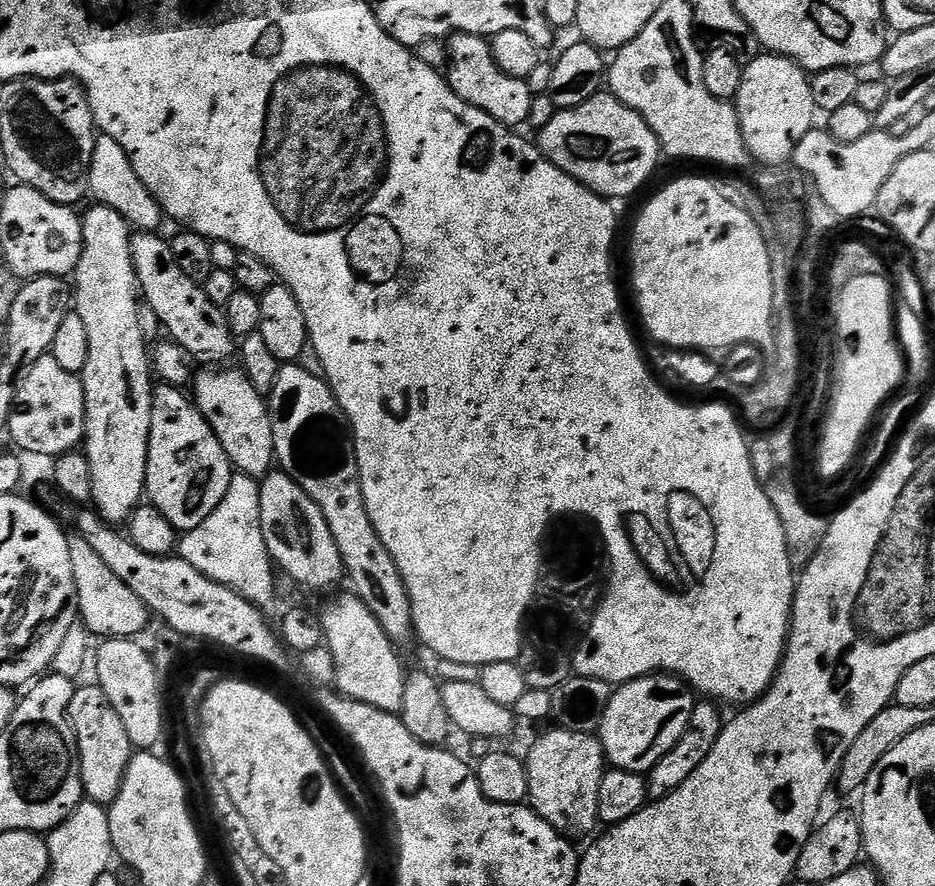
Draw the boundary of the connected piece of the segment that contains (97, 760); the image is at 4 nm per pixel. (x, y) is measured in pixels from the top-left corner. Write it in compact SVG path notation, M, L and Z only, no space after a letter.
M89 682L85 688L77 687L74 698L70 698L68 721L72 723L76 735L85 797L93 800L95 804L111 806L122 790L128 763L134 755L130 737L126 734L126 726L122 723L122 718L118 718L118 710L110 706L110 698L106 698L99 684Z

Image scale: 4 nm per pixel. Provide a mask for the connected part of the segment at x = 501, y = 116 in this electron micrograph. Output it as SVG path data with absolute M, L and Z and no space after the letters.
M462 32L451 37L447 49L446 79L454 94L458 94L458 98L462 98L470 106L490 114L490 118L494 118L499 124L513 130L519 129L519 124L523 125L530 114L534 95L531 83L507 76L498 66L498 62L494 62L492 45L485 37Z

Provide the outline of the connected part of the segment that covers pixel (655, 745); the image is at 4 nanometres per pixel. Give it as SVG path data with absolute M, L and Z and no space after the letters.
M671 674L640 676L636 680L631 680L629 684L619 685L612 693L610 706L606 706L606 714L602 714L598 733L607 763L613 768L621 768L627 772L647 774L676 745L678 738L682 738L686 722L690 722L690 714L697 703L693 689L689 688L680 677Z

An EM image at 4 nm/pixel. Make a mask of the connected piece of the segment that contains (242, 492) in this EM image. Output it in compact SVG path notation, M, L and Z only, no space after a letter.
M233 475L230 486L226 490L226 498L222 498L222 502L218 502L214 514L210 514L210 518L206 518L206 522L202 522L202 526L185 532L179 537L178 555L186 562L190 562L190 566L194 566L194 570L202 570L202 574L206 574L206 578L230 586L252 604L267 606L276 596L276 580L272 577L272 572L274 573L272 558L269 556L266 542L262 538L261 514L260 480L255 476Z

